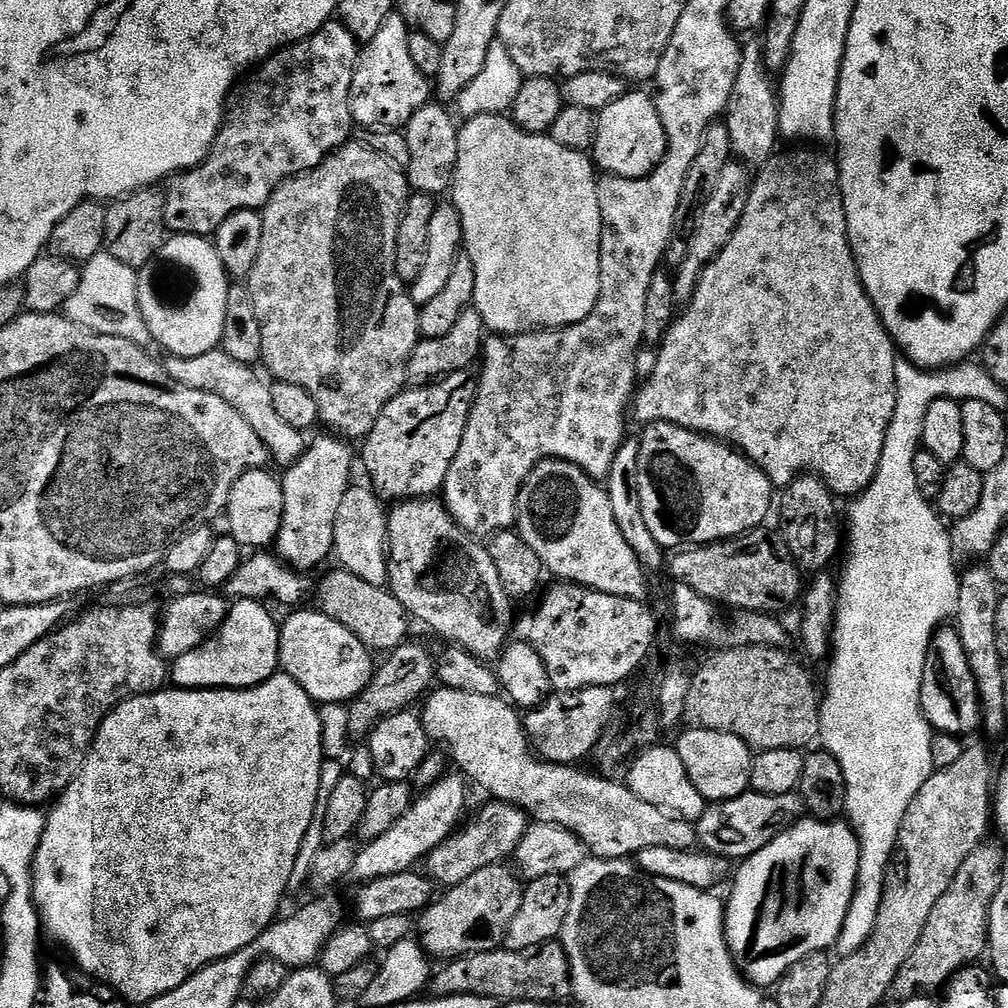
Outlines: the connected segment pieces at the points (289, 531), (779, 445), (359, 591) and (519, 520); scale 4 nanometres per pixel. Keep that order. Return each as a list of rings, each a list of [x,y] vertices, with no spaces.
[[[320,436],[317,438],[316,441],[309,443],[307,447],[305,447],[304,451],[300,453],[300,458],[296,460],[293,464],[290,465],[290,467],[287,469],[288,472],[284,476],[281,475],[280,481],[282,484],[282,511],[279,513],[278,516],[278,527],[275,529],[275,535],[274,535],[274,545],[276,544],[276,549],[274,549],[275,555],[279,557],[283,563],[297,569],[297,570],[305,570],[304,568],[308,568],[311,566],[311,564],[316,564],[320,560],[320,531],[324,528],[324,519],[328,516],[328,507],[332,504],[332,495],[336,492],[336,487],[339,486],[340,483],[343,482],[344,479],[348,476],[348,471],[352,468],[352,460],[354,464],[354,456],[352,453],[352,456],[350,453],[348,453],[348,448],[343,439],[336,438],[338,440],[334,440],[330,436]]]
[[[784,152],[781,154],[772,155],[769,160],[758,168],[755,173],[756,181],[751,181],[750,187],[747,189],[744,196],[745,209],[742,210],[741,218],[737,222],[736,228],[733,230],[728,239],[724,242],[724,247],[719,252],[713,255],[712,259],[704,265],[702,271],[699,273],[698,279],[695,281],[696,289],[692,292],[692,297],[688,300],[688,305],[684,309],[682,307],[675,313],[674,319],[667,327],[664,333],[663,340],[658,345],[660,353],[656,356],[656,365],[652,368],[652,373],[644,380],[644,385],[639,385],[638,391],[634,396],[634,406],[636,402],[636,416],[643,422],[664,421],[672,423],[678,428],[685,428],[691,432],[698,432],[706,436],[712,437],[714,440],[721,441],[741,452],[752,461],[753,464],[758,465],[761,470],[765,472],[773,485],[783,486],[788,484],[797,474],[811,474],[824,481],[825,488],[833,497],[848,496],[852,498],[857,495],[867,485],[870,479],[870,464],[868,468],[868,459],[872,456],[872,447],[881,443],[882,437],[886,432],[886,425],[889,423],[890,415],[888,416],[888,407],[892,404],[892,396],[894,400],[894,363],[892,364],[892,356],[888,353],[888,348],[893,347],[892,337],[889,336],[887,330],[884,328],[884,323],[880,321],[880,315],[876,312],[876,307],[872,305],[872,299],[866,294],[864,283],[860,280],[860,274],[856,271],[856,260],[852,256],[852,245],[849,243],[845,229],[841,227],[842,220],[842,205],[838,199],[838,182],[836,179],[835,169],[827,166],[826,163],[818,160],[812,152]]]
[[[336,568],[336,571],[323,578],[320,584],[320,602],[321,611],[350,630],[357,643],[367,651],[376,650],[379,654],[384,654],[405,643],[407,639],[408,613],[399,600],[387,589],[370,585],[343,568]]]
[[[541,460],[523,477],[524,489],[516,500],[515,531],[537,561],[561,576],[561,581],[644,602],[648,576],[612,509],[611,495],[588,476],[585,469],[569,460]]]

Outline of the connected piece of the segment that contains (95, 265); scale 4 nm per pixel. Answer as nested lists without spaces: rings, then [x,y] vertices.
[[[97,250],[88,257],[80,274],[80,284],[65,303],[63,315],[88,332],[121,336],[131,344],[144,346],[152,340],[144,316],[140,312],[137,269],[118,262],[106,250]]]

